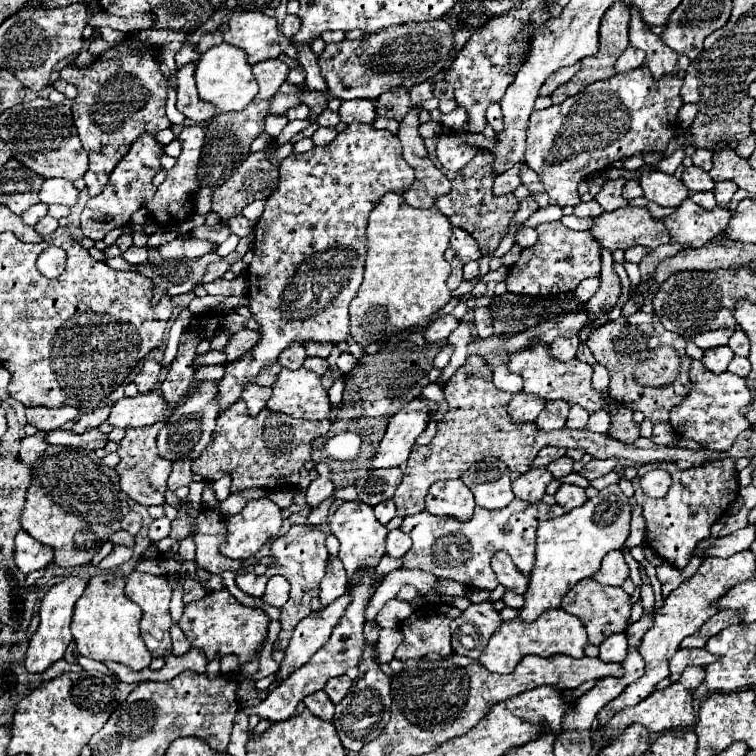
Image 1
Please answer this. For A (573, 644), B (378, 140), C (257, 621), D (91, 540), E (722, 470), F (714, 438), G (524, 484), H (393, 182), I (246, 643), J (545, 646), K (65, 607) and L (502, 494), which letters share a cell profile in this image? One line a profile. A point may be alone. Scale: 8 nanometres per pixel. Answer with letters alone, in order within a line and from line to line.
A J
B H
C I
D
E
F
G
K
L

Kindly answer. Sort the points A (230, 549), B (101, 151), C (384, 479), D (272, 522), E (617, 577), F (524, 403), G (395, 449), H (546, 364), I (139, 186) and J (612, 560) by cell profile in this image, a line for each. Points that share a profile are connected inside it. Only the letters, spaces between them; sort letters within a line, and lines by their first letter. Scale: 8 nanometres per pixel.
A D
B
C
E J
F
G
H
I

